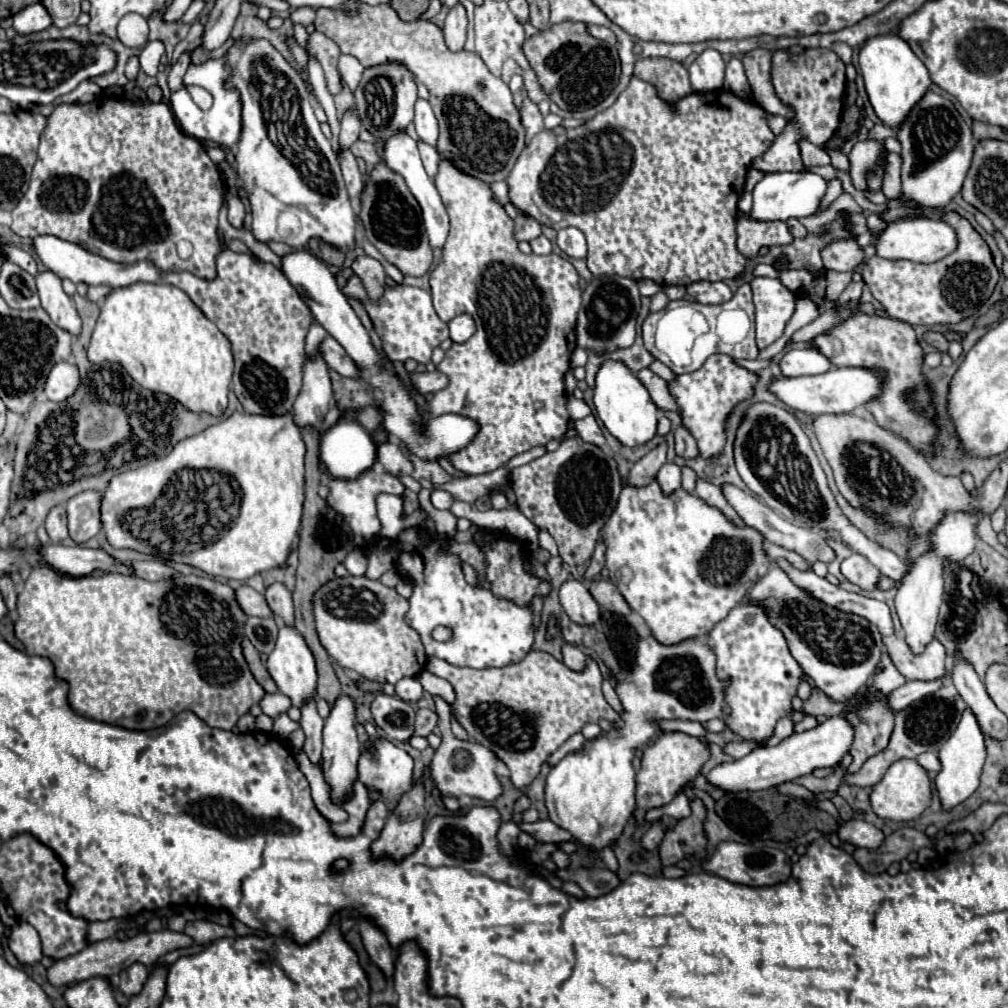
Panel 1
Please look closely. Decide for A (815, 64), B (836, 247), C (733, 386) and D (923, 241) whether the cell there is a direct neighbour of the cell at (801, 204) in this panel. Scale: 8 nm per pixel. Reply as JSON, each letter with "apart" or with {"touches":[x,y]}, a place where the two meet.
{"A":{"touches":[784,171]},"B":"apart","C":"apart","D":"apart"}

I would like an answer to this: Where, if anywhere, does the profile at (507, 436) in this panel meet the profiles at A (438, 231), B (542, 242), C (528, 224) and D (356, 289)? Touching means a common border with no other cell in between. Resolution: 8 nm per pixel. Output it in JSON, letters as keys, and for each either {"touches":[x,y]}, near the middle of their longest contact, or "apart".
{"A":{"touches":[446,211]},"B":{"touches":[541,254]},"C":{"touches":[513,231]},"D":{"touches":[434,307]}}

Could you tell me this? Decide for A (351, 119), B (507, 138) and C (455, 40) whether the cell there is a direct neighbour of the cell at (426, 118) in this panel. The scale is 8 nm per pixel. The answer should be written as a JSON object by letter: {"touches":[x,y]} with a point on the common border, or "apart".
{"A":"apart","B":{"touches":[436,120]},"C":"apart"}

